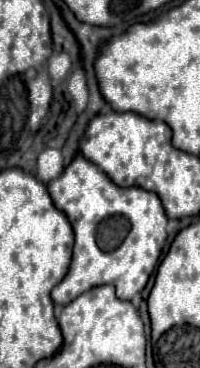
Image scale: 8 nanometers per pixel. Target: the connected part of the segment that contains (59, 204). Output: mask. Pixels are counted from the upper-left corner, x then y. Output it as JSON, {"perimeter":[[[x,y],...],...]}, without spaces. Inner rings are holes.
{"perimeter":[[[83,155],[65,167],[63,175],[49,185],[53,205],[63,211],[75,231],[73,259],[65,279],[51,291],[51,299],[59,305],[71,303],[77,295],[105,283],[113,283],[119,299],[133,299],[147,285],[161,249],[167,239],[167,215],[159,197],[151,191],[129,187],[121,189]]]}

